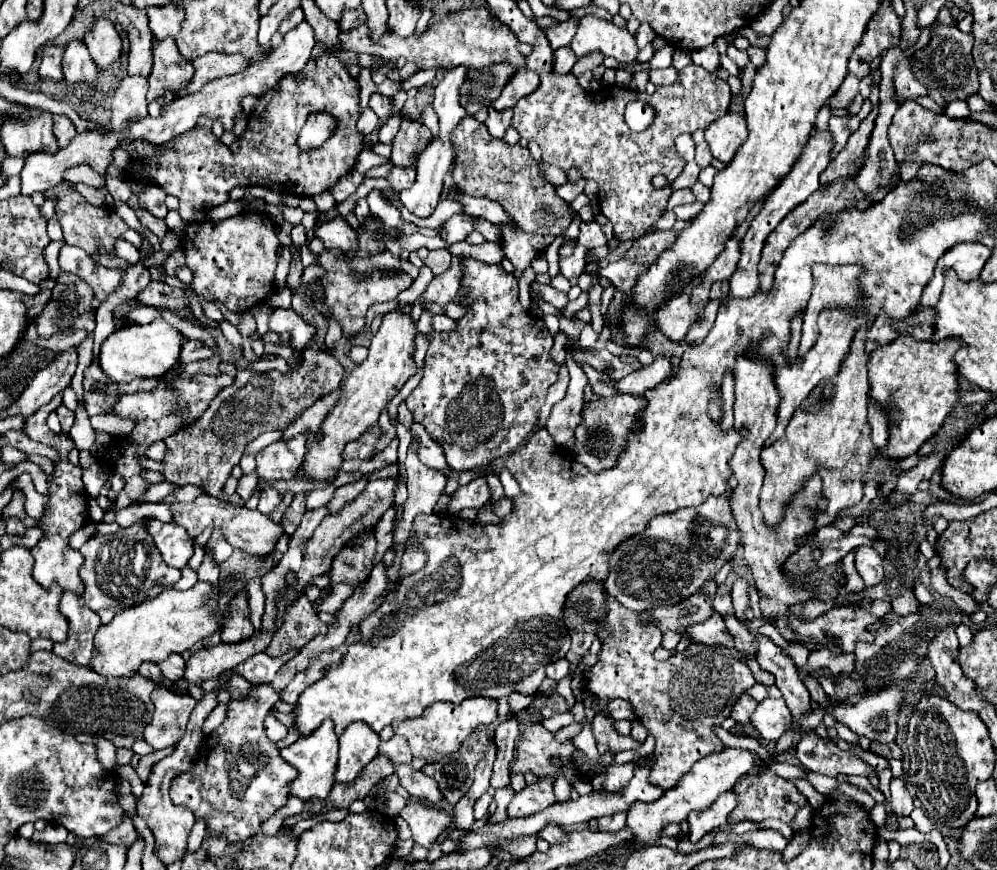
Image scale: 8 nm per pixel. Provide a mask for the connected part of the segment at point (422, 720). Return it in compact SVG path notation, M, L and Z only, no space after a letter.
M477 696L471 700L463 700L461 704L447 704L439 702L427 708L423 716L411 718L411 720L395 720L393 730L395 734L401 734L407 738L411 752L415 758L425 758L427 762L437 762L439 758L457 752L463 744L463 740L479 726L479 724L491 724L497 718L497 700Z

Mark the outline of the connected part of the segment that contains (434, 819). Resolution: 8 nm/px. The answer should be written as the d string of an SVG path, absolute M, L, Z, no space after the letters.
M409 802L399 816L409 822L413 840L425 848L433 848L433 842L447 832L451 824L451 816L445 810L427 802Z

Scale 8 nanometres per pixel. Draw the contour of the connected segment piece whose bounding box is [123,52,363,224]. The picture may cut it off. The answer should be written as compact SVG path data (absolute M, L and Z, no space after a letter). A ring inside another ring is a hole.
M329 52L315 56L315 64L321 66L313 76L303 72L283 76L271 92L259 96L255 110L249 114L247 130L239 136L239 152L231 152L221 144L209 128L195 126L187 134L179 134L167 144L159 146L157 156L149 156L137 162L141 166L129 166L123 170L125 180L137 180L141 184L155 184L167 194L179 200L179 216L185 224L195 222L197 210L221 206L229 200L229 192L235 186L267 186L281 194L317 196L345 174L349 174L363 150L363 136L355 124L359 118L359 84L349 76L347 68ZM311 112L329 112L339 120L337 134L331 136L319 150L303 152L297 148L297 134L303 128Z

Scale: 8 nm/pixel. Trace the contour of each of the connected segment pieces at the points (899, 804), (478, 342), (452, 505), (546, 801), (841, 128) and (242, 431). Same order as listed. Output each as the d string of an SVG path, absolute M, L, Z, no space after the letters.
M907 774L891 778L891 808L897 816L909 816L913 810L913 798L907 790Z
M473 258L463 260L463 288L459 288L459 296L453 302L467 306L467 312L457 320L455 330L429 332L423 378L405 404L413 420L423 424L427 434L441 444L449 468L453 472L465 472L503 458L521 446L535 428L537 412L545 402L547 388L557 380L559 366L549 354L553 336L545 322L519 304L517 278L507 274L499 264L493 266Z
M477 478L477 480L473 480L471 484L461 486L461 488L451 496L451 502L449 502L447 510L449 510L451 514L461 512L463 508L475 508L475 510L479 510L479 508L483 508L489 500L491 500L491 490L489 490L485 478Z
M539 778L539 782L525 786L521 792L517 792L509 804L509 818L531 816L533 812L541 812L543 808L549 808L551 804L555 804L557 800L553 794L553 784L555 784L555 778L551 780Z
M865 100L863 102L863 108L857 116L853 118L847 118L847 116L831 116L829 120L829 128L831 128L831 134L835 138L835 146L833 146L833 152L831 152L831 158L835 158L835 154L841 150L841 146L847 142L847 138L851 136L851 132L859 126L859 122L871 112L871 102Z
M321 318L315 324L315 346L311 348L311 352L307 352L305 362L297 370L287 374L281 374L277 370L263 374L255 370L237 370L235 384L223 388L193 426L181 428L175 436L169 436L165 440L167 454L161 460L165 466L161 474L167 482L177 486L193 484L199 486L205 494L215 496L223 502L241 506L245 504L239 496L227 496L223 492L223 486L231 476L231 470L239 464L247 444L263 432L285 430L315 400L331 394L341 386L343 366L333 356L329 356L323 346L319 346L325 342L327 320Z

